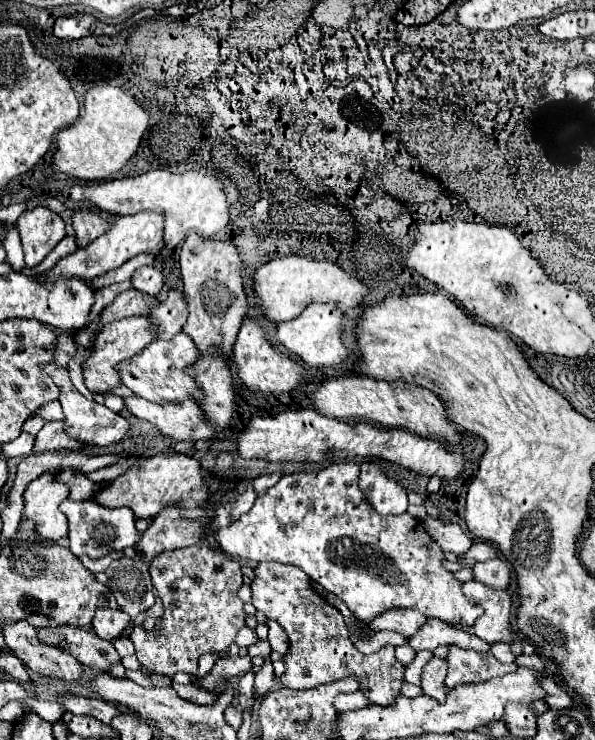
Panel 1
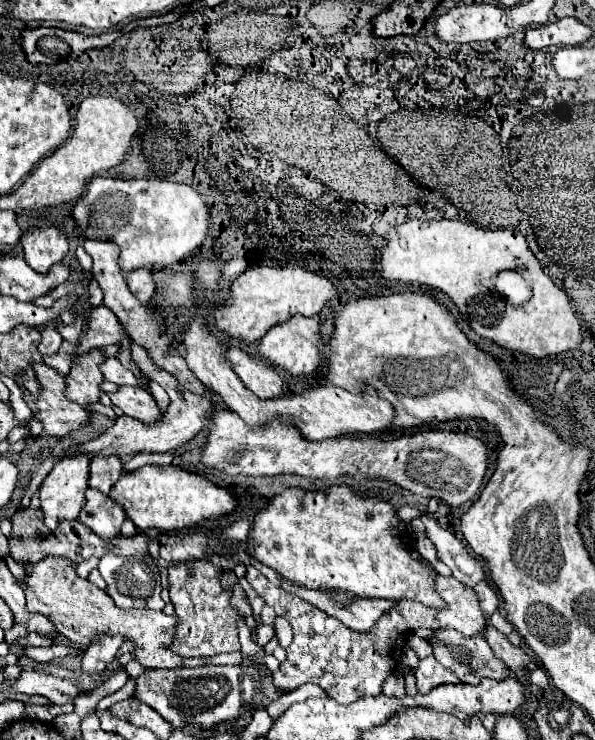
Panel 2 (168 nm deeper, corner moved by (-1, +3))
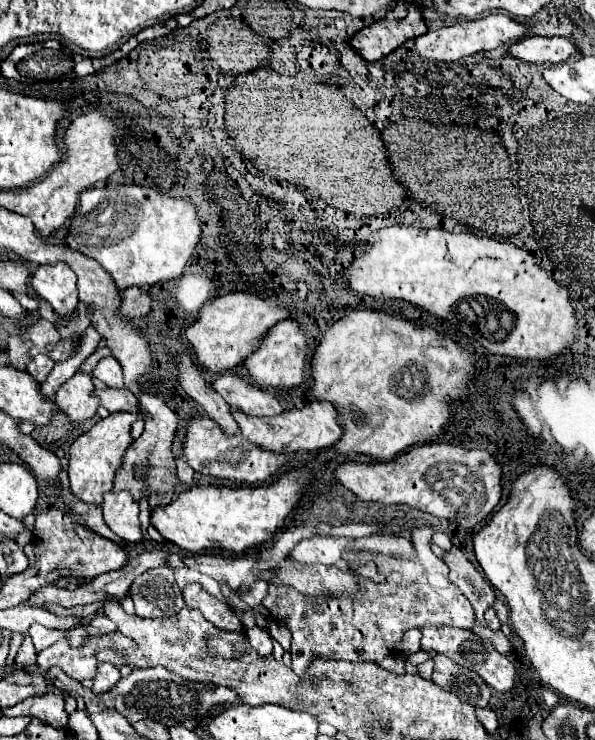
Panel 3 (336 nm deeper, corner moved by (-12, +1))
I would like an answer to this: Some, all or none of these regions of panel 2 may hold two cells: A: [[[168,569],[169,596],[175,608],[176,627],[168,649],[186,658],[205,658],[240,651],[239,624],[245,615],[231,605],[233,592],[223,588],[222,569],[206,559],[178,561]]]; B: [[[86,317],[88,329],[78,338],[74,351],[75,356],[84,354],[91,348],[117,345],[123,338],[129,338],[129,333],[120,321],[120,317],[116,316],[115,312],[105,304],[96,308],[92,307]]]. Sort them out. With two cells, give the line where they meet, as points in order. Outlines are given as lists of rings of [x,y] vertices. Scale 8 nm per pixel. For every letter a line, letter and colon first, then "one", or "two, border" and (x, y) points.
A: one
B: one

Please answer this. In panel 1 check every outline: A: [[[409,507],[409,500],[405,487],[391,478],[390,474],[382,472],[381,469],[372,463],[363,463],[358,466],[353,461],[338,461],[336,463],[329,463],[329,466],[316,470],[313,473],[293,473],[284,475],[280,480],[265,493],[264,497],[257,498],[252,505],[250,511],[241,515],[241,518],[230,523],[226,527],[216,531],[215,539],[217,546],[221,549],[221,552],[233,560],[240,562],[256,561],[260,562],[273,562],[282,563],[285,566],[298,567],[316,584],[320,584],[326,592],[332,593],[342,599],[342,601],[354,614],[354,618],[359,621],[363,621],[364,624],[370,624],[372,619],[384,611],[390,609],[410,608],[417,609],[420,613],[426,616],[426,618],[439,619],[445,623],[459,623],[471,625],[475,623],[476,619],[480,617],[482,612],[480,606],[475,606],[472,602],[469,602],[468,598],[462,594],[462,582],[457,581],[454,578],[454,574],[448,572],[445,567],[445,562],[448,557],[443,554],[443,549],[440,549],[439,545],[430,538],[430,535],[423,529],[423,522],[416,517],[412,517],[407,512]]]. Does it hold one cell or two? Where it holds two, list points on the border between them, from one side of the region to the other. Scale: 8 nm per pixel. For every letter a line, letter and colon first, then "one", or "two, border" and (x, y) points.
A: two, border (361, 466), (358, 473), (358, 485), (369, 503), (384, 515), (406, 512)

